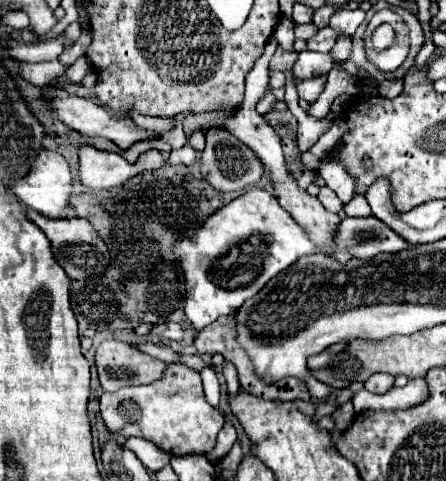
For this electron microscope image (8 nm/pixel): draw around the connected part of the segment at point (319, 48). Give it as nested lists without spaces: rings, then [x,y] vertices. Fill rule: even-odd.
[[[329,26],[319,30],[313,38],[307,40],[307,50],[315,50],[315,52],[329,52],[335,44],[335,38],[337,38],[337,32],[331,30]]]

